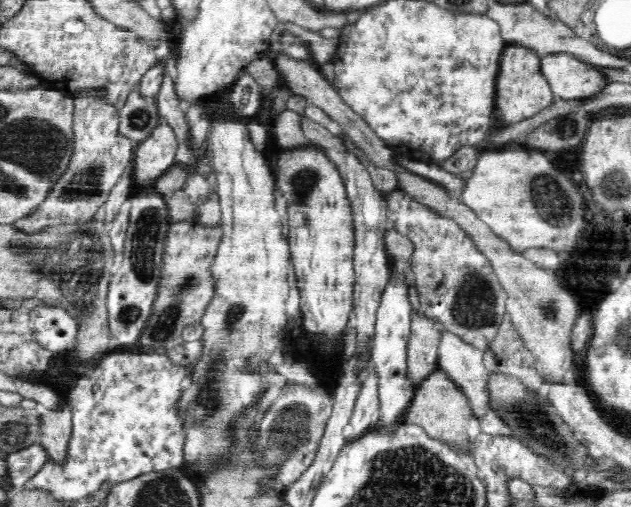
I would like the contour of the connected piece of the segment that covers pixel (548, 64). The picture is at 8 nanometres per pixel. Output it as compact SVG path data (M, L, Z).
M568 52L542 56L541 67L553 95L560 99L588 98L598 94L608 83L598 67Z

